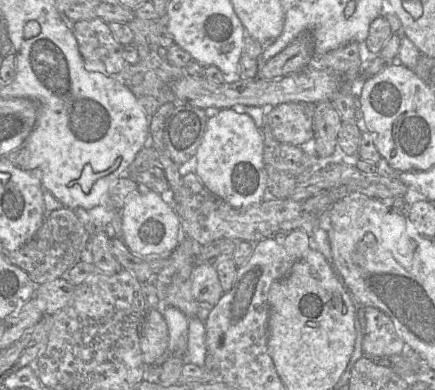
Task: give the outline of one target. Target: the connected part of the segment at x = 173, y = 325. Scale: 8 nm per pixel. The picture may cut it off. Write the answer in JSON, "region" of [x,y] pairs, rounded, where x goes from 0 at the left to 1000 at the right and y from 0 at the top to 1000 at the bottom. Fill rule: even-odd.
{"region":[[[368,772],[361,792],[372,803],[384,831],[386,887],[375,910],[345,938],[370,938],[391,908],[418,910],[425,931],[432,867],[432,813],[407,790]]]}

